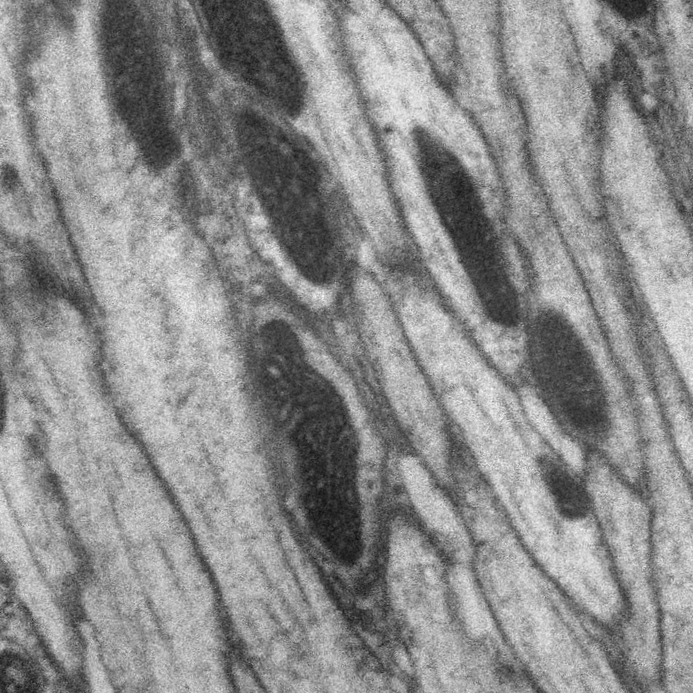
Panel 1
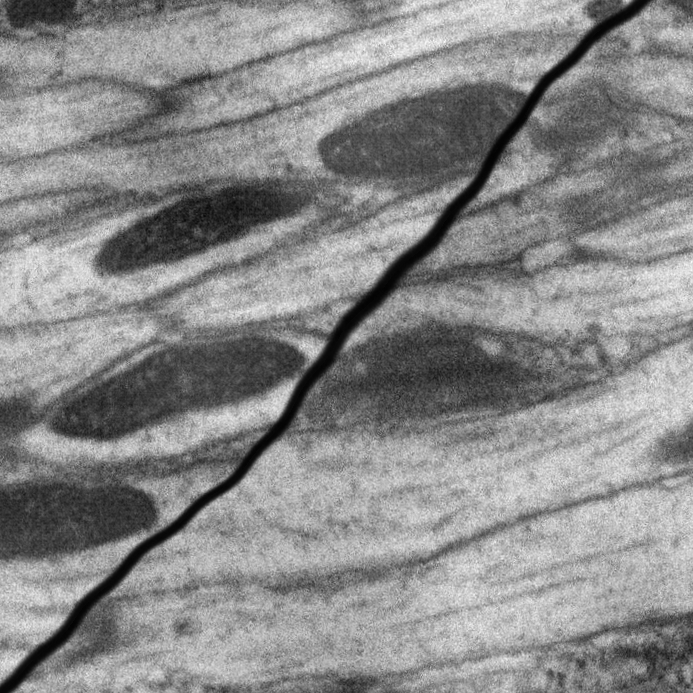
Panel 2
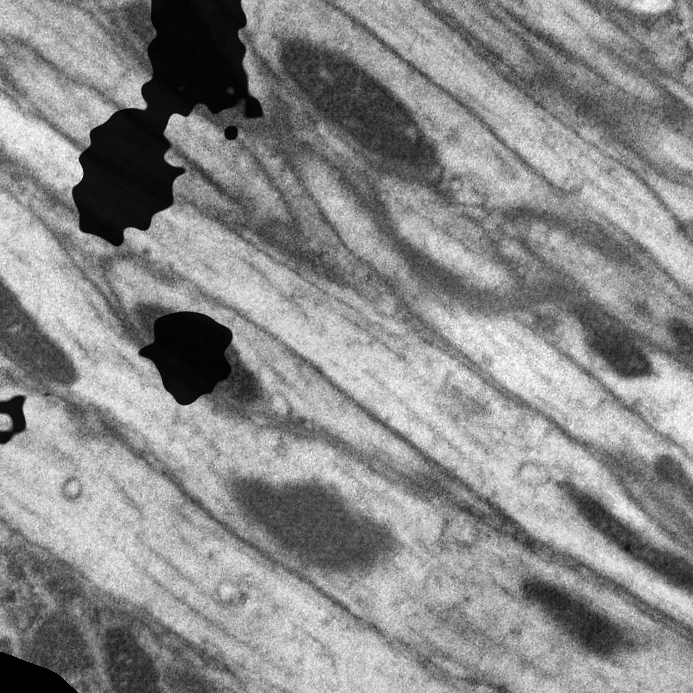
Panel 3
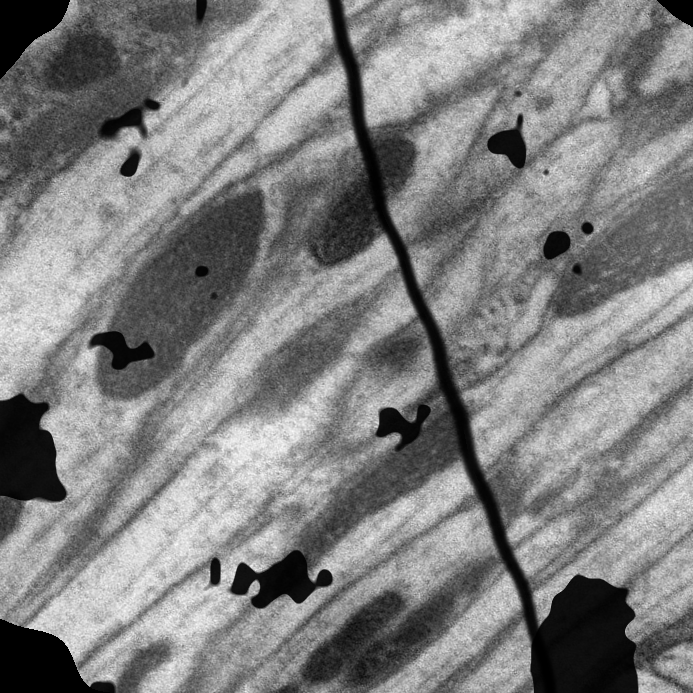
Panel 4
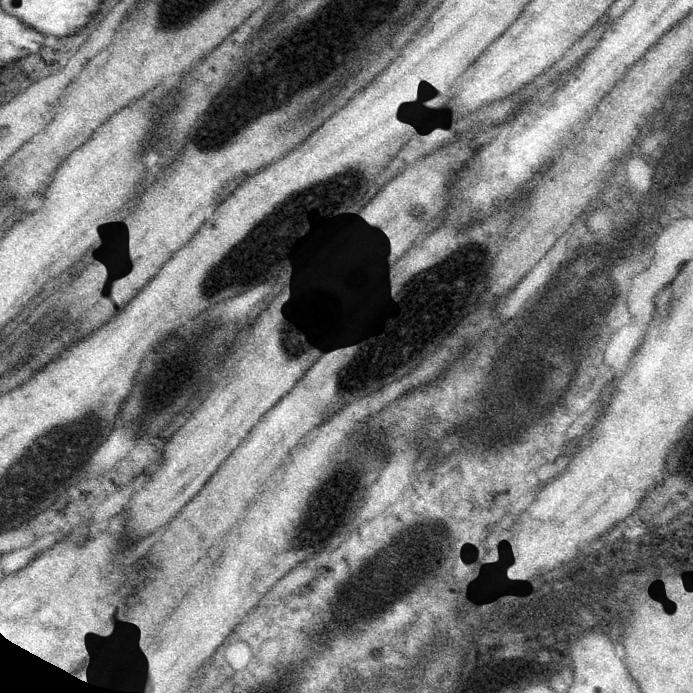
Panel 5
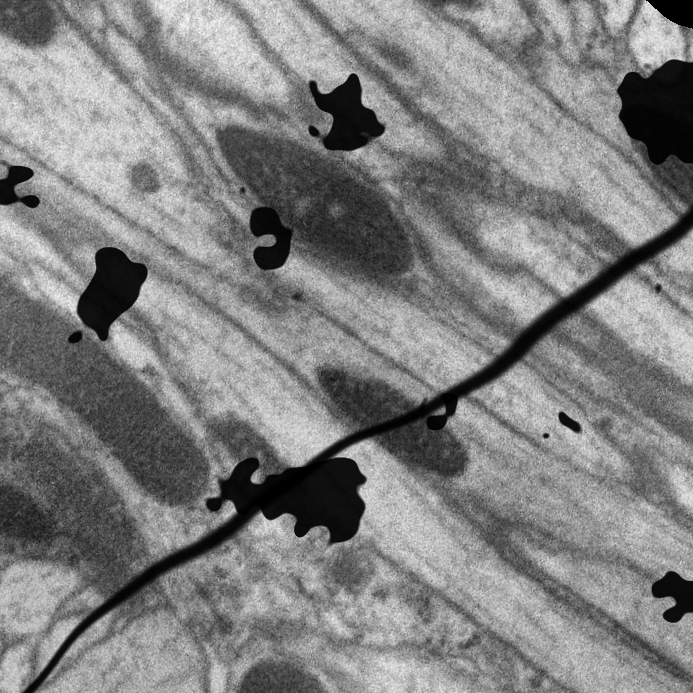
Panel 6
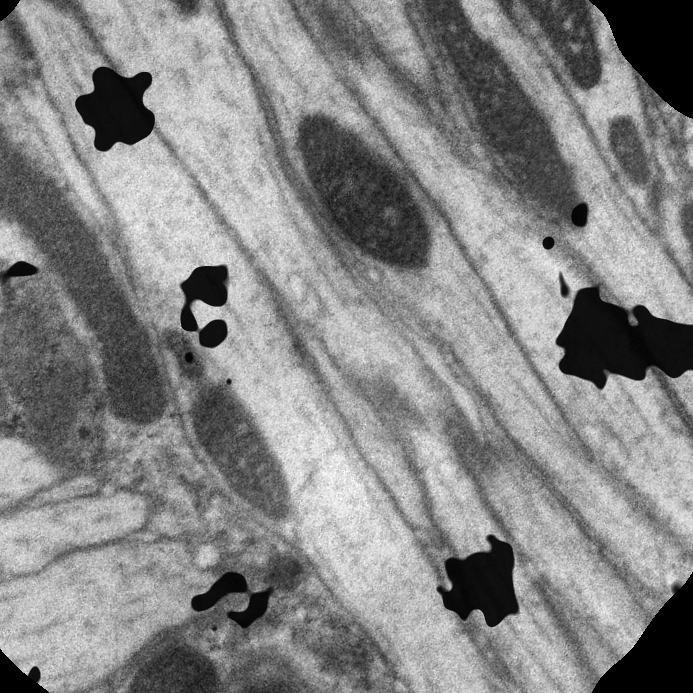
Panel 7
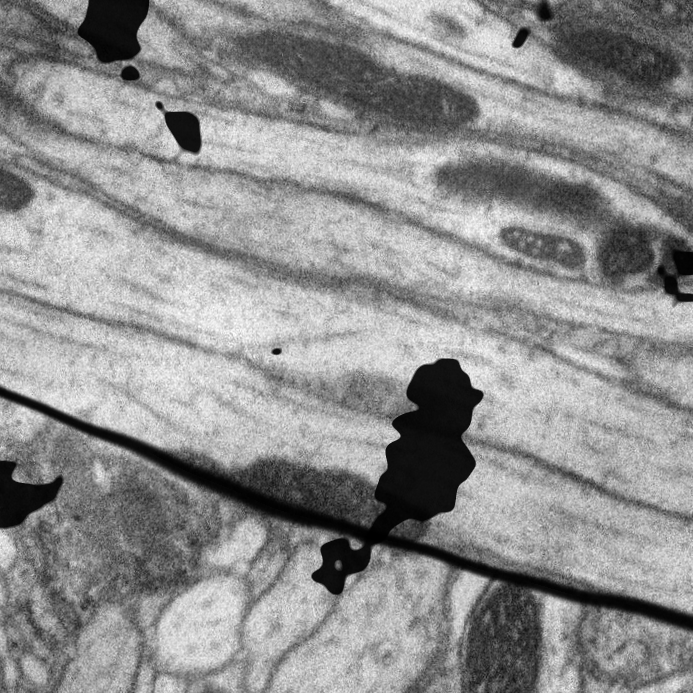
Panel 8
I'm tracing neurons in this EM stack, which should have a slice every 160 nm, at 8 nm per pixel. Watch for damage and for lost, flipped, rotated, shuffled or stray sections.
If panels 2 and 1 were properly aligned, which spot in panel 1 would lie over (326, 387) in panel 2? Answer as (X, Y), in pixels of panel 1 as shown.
(291, 350)

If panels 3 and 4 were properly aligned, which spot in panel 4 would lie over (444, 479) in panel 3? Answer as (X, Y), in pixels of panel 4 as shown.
(205, 418)

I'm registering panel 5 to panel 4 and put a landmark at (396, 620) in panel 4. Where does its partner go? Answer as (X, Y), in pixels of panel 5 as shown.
(300, 71)

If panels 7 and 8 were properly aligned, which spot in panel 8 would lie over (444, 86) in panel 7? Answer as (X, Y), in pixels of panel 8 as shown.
(254, 89)

